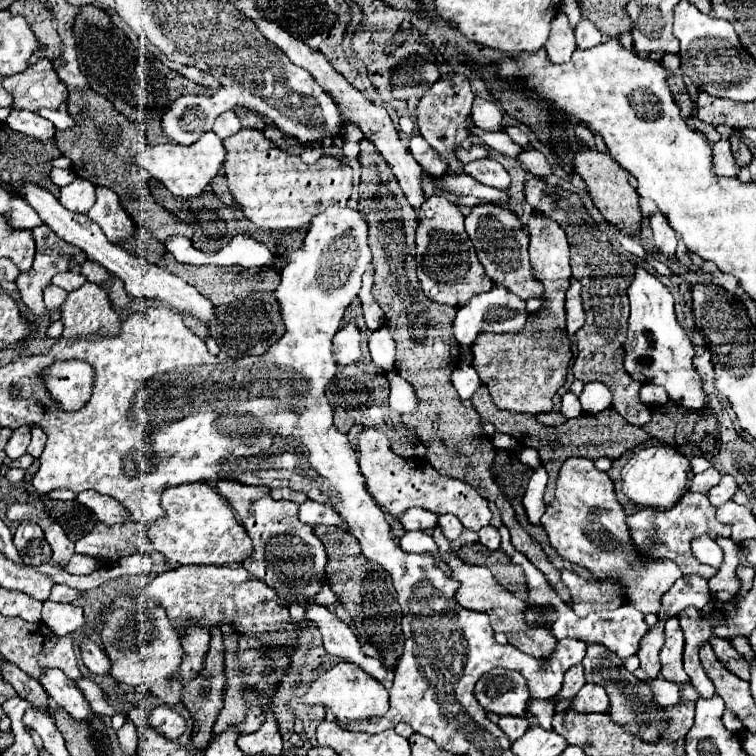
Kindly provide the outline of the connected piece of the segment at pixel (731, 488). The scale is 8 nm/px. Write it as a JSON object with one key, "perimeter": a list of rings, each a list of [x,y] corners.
{"perimeter":[[[722,474],[722,480],[706,496],[708,496],[708,500],[710,500],[712,506],[722,506],[724,502],[728,502],[734,496],[736,490],[738,490],[738,484],[736,484],[734,476]]]}

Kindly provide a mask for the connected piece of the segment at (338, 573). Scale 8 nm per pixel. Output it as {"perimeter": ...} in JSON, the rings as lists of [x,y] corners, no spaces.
{"perimeter":[[[314,526],[314,534],[322,540],[326,548],[328,586],[338,596],[342,606],[350,612],[358,636],[364,642],[370,642],[372,646],[378,648],[378,652],[382,654],[382,666],[386,670],[394,670],[404,650],[404,638],[402,638],[402,630],[398,628],[402,620],[402,610],[396,602],[390,576],[384,574],[376,562],[362,558],[358,540],[350,532],[338,526]]]}

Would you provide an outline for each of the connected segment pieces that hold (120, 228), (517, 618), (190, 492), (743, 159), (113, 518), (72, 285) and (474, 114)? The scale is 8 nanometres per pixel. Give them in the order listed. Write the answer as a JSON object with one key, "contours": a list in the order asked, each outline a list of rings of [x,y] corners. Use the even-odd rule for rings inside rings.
{"contours":[[[[96,188],[96,204],[88,212],[88,218],[102,228],[110,242],[120,242],[134,236],[134,222],[122,210],[116,192],[110,188]]],[[[438,526],[434,528],[434,534],[432,534],[434,542],[438,544],[438,550],[440,554],[446,554],[446,564],[450,566],[452,570],[452,576],[456,580],[460,580],[460,590],[456,594],[456,602],[468,610],[474,610],[474,612],[484,612],[490,616],[490,626],[494,628],[494,632],[502,632],[506,634],[508,638],[508,644],[516,646],[520,652],[526,652],[534,658],[546,658],[554,652],[554,646],[556,646],[556,640],[554,636],[546,630],[546,628],[532,628],[526,624],[524,620],[524,612],[526,612],[526,604],[520,602],[512,592],[508,592],[506,588],[502,588],[492,572],[484,566],[470,566],[470,564],[464,564],[452,550],[450,550],[450,542],[444,538],[442,530],[438,530]]],[[[184,482],[172,486],[162,494],[160,504],[166,514],[148,528],[154,550],[166,558],[166,566],[158,572],[176,570],[186,564],[232,566],[250,558],[250,536],[238,524],[230,504],[206,482]]],[[[732,136],[732,138],[730,138],[730,144],[732,144],[734,158],[736,158],[736,162],[738,162],[738,168],[748,166],[750,160],[752,160],[752,154],[750,154],[750,150],[744,146],[744,142],[740,142],[738,136]]],[[[86,490],[86,492],[80,492],[76,500],[80,504],[84,504],[86,508],[90,508],[96,514],[96,518],[100,522],[108,524],[108,526],[128,522],[126,514],[122,514],[122,506],[118,506],[114,502],[114,498],[106,498],[102,494],[94,494],[94,490]]],[[[64,272],[64,274],[56,274],[52,278],[52,284],[64,288],[66,292],[72,292],[72,290],[78,290],[82,284],[86,282],[86,278],[82,274],[74,274],[74,272]]],[[[484,98],[474,100],[470,120],[482,130],[500,130],[502,128],[502,112],[498,110],[496,104],[492,104]]]]}

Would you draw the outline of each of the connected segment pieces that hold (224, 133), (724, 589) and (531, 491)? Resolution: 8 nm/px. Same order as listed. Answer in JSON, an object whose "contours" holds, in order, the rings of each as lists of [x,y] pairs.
{"contours":[[[[224,112],[218,116],[218,122],[214,122],[214,132],[218,134],[218,138],[228,138],[228,136],[234,136],[238,130],[240,130],[240,120],[234,112]]],[[[716,538],[716,542],[724,550],[724,560],[720,564],[718,574],[708,580],[710,592],[714,594],[714,598],[718,598],[722,602],[730,602],[730,600],[734,600],[736,592],[740,590],[740,582],[736,580],[736,568],[740,564],[738,546],[730,538]]],[[[538,466],[538,468],[534,470],[530,482],[528,482],[528,488],[526,488],[526,494],[524,494],[522,500],[530,522],[536,524],[536,526],[540,524],[540,518],[542,518],[544,508],[546,508],[546,504],[544,504],[544,500],[542,500],[546,482],[548,482],[548,474],[546,474],[546,470],[544,470],[542,466]]]]}

